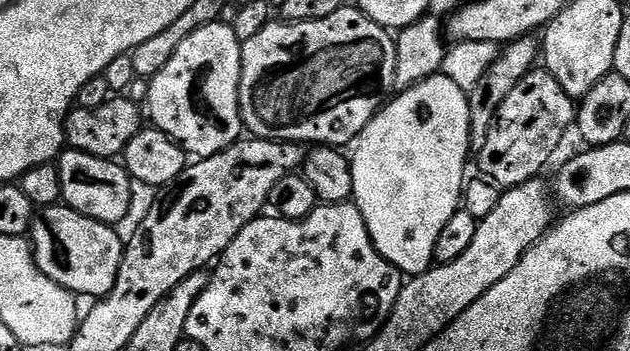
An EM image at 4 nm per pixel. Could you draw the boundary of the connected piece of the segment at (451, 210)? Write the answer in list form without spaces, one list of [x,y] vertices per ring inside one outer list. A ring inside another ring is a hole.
[[[440,73],[413,87],[406,87],[397,94],[382,106],[355,140],[351,151],[352,202],[363,213],[363,221],[377,252],[400,269],[402,276],[412,277],[434,266],[435,241],[439,241],[439,233],[443,233],[447,221],[451,221],[451,217],[462,206],[463,188],[467,182],[465,162],[469,155],[471,159],[471,113],[468,94],[459,89],[455,81]]]

